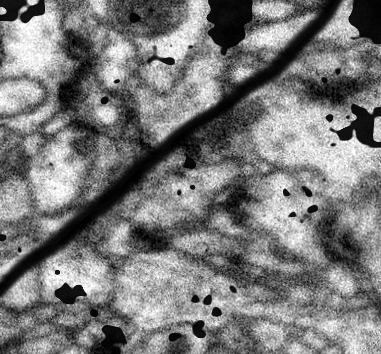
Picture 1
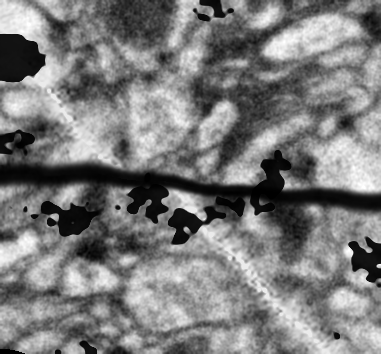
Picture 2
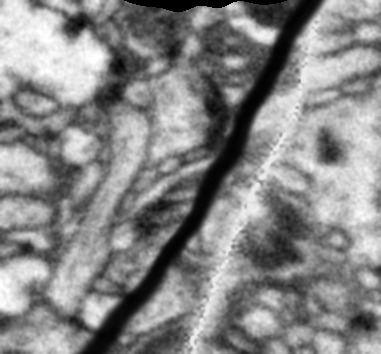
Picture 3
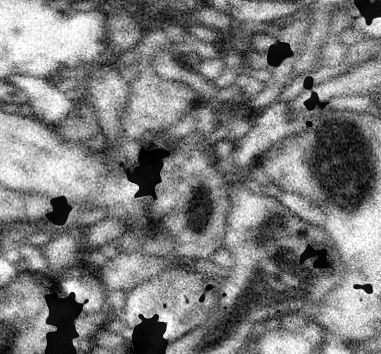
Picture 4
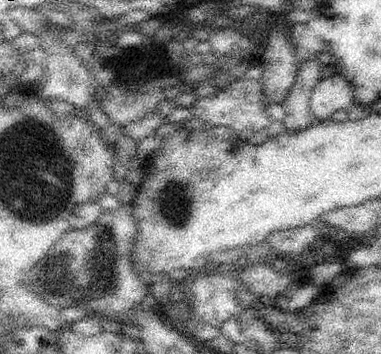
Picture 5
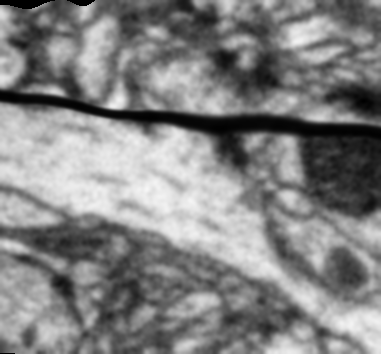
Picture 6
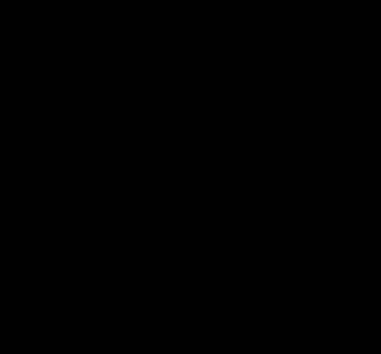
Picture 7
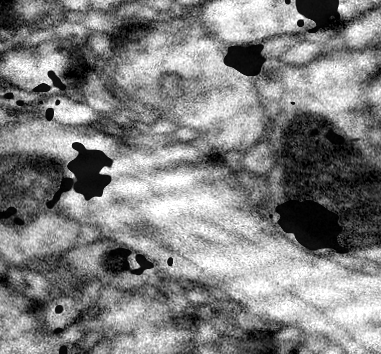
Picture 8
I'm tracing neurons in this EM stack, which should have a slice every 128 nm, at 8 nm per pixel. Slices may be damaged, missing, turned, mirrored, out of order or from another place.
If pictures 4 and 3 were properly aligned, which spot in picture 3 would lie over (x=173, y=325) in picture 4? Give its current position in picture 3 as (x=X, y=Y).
(x=152, y=314)

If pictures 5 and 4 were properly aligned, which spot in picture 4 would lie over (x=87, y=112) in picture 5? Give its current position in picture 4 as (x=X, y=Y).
(x=284, y=102)

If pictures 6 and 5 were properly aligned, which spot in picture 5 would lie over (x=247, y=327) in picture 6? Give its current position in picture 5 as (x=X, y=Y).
(x=143, y=340)

